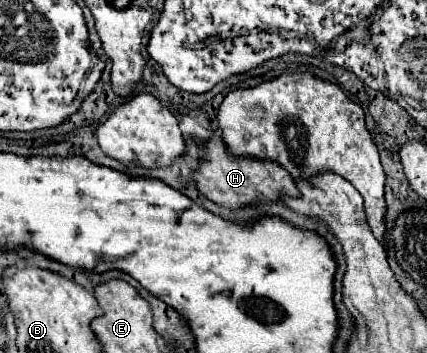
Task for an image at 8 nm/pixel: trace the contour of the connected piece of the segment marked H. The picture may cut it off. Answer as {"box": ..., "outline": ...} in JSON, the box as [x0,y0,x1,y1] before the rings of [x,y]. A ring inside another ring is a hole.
{"box":[193,136,299,208],"outline":[[[211,136],[207,142],[203,142],[201,148],[203,158],[199,158],[199,166],[193,172],[193,180],[197,182],[197,190],[217,204],[237,208],[255,200],[275,200],[281,192],[289,196],[299,196],[299,190],[295,188],[291,174],[273,160],[235,156],[229,152],[221,136]]]}

